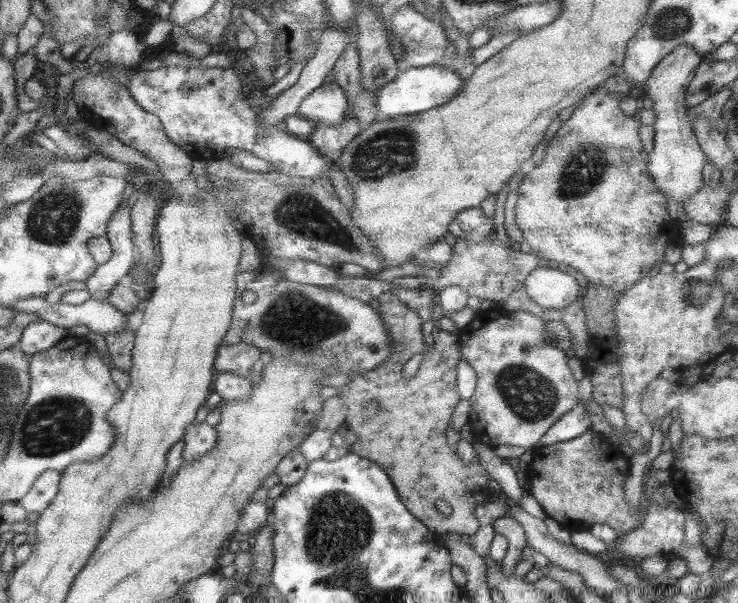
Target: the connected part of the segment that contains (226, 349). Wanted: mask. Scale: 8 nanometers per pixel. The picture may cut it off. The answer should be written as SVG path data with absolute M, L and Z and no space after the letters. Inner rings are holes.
M245 343L231 344L217 348L213 362L214 372L227 371L237 376L250 377L249 368L259 359L260 351Z

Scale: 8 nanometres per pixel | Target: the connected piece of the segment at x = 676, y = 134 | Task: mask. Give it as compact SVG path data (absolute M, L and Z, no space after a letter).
M675 46L656 64L642 85L645 97L651 100L650 110L655 114L654 123L651 125L654 131L653 145L647 156L646 171L664 197L671 197L681 206L703 182L701 169L705 164L704 154L694 138L692 126L685 113L689 108L685 103L686 87L702 58L703 56L693 52L689 46Z

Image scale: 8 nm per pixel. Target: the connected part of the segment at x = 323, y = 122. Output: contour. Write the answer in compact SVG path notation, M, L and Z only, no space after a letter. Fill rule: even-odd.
M334 84L319 86L302 102L299 102L295 115L323 127L338 126L347 110L347 98L339 86Z

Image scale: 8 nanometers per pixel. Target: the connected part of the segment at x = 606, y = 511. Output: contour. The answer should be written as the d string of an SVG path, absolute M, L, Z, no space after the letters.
M591 428L571 440L535 447L531 462L524 472L529 486L528 494L535 498L547 517L555 520L569 534L588 531L591 525L599 523L607 524L617 535L624 535L639 524L638 509L641 509L641 505L636 508L629 506L623 493L623 482L628 475L628 458L606 437L593 432Z

